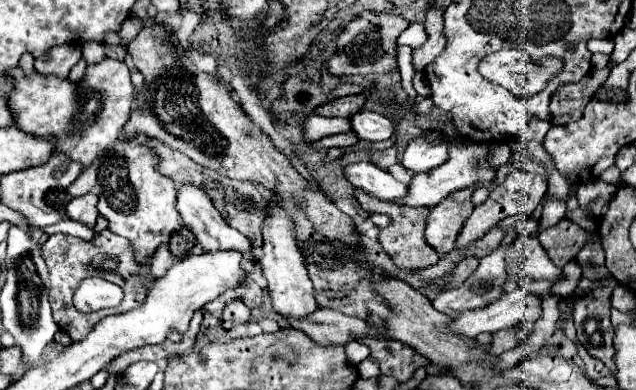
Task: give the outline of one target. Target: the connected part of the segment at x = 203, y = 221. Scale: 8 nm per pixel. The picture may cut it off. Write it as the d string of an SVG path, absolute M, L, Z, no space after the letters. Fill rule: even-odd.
M182 183L178 185L178 203L176 203L176 209L178 213L182 215L184 219L184 225L196 235L196 241L204 247L204 251L218 251L218 249L236 249L240 251L244 257L246 257L246 263L244 263L244 271L246 273L252 273L256 263L252 261L252 251L250 251L250 241L238 233L236 229L232 229L226 219L220 215L220 211L214 207L214 203L210 201L210 197L204 193L202 187L198 185L192 185L192 183Z

